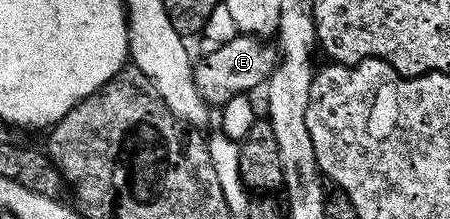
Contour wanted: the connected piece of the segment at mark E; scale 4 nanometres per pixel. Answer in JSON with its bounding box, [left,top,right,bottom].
[194,33,276,108]

